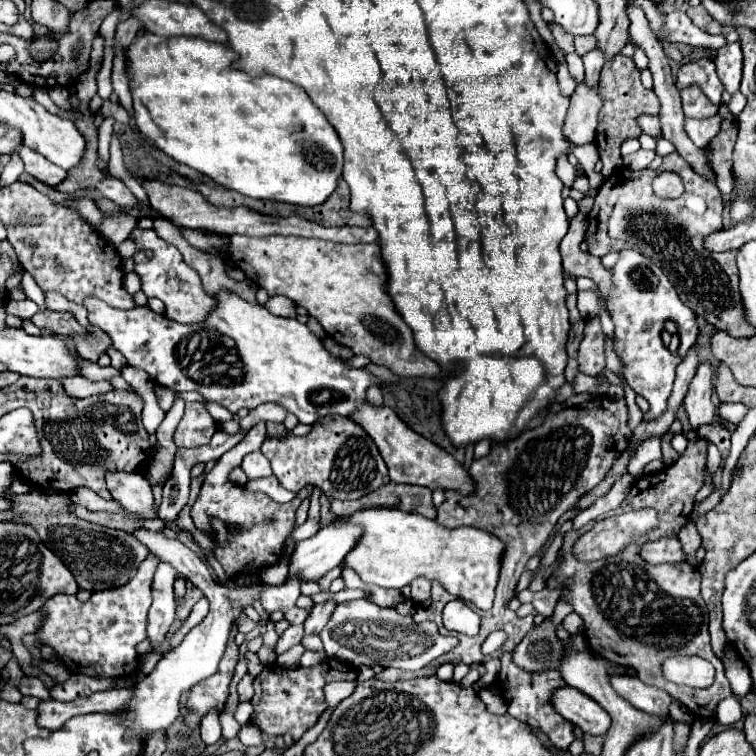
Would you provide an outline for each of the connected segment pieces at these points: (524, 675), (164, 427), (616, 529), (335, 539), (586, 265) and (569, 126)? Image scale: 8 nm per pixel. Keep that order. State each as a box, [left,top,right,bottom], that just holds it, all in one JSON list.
[[497,651,575,749],[149,397,185,485],[575,509,657,561],[289,523,363,583],[561,241,611,299],[563,83,603,145]]

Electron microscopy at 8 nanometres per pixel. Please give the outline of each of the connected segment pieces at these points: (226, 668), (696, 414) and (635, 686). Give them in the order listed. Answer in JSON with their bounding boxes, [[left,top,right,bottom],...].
[[183,625,239,731],[683,363,727,431],[609,675,673,717]]

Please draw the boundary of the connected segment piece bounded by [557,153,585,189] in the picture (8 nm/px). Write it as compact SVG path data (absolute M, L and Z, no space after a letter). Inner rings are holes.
M561 153L561 155L557 157L557 177L563 181L563 185L565 185L567 189L571 189L571 187L573 187L573 181L575 181L577 177L581 177L581 175L585 175L585 171L579 169L579 167L573 167L573 165L567 161L567 153Z

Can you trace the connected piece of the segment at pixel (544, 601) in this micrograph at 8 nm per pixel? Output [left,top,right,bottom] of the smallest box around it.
[517,587,561,619]

